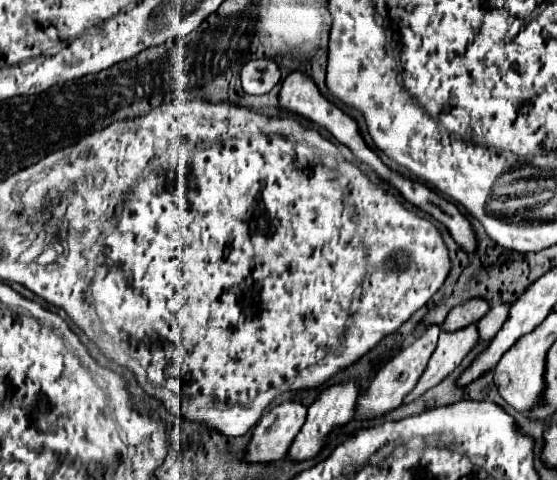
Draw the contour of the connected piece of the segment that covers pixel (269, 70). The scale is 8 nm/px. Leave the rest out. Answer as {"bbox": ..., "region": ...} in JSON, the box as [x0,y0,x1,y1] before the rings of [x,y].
{"bbox":[241,59,281,95],"region":[[[253,59],[241,71],[243,89],[251,95],[269,93],[281,79],[281,73],[271,59]]]}

